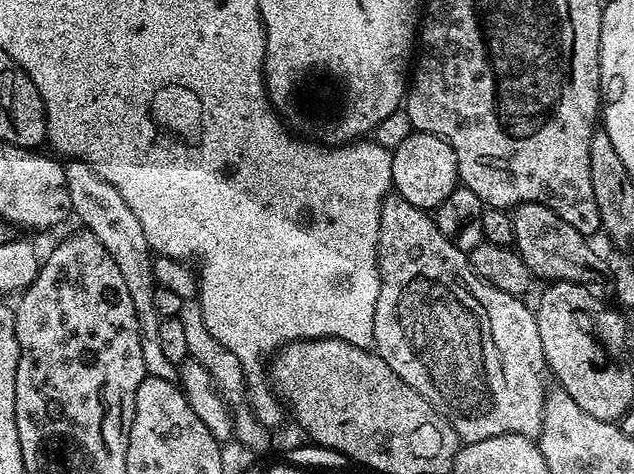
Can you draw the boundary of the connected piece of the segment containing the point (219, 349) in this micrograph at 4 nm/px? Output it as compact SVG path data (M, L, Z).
M198 299L184 300L177 318L185 326L185 339L189 346L190 359L200 363L208 371L217 391L234 409L234 439L252 453L265 451L269 430L255 417L255 413L251 411L250 407L244 406L249 396L247 373L241 366L241 362L237 362L237 354L233 354L233 350L225 350L225 346L221 346L221 342L217 342L217 338L213 338L213 334L209 334L209 326L205 326L205 314L201 310Z

